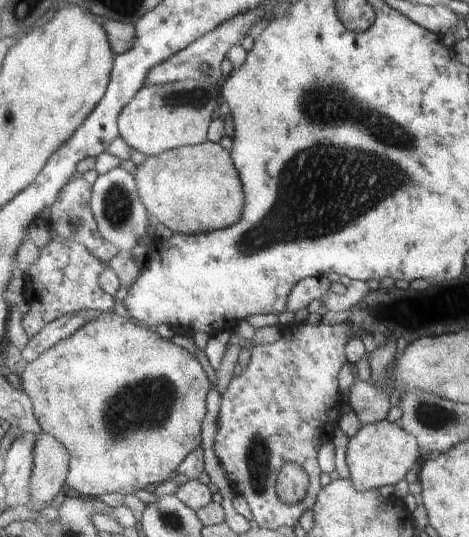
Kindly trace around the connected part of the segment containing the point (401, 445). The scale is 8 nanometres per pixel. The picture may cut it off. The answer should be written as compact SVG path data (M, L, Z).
M382 420L363 426L348 444L348 466L359 492L379 490L387 485L399 485L415 469L421 459L419 441L397 423Z

